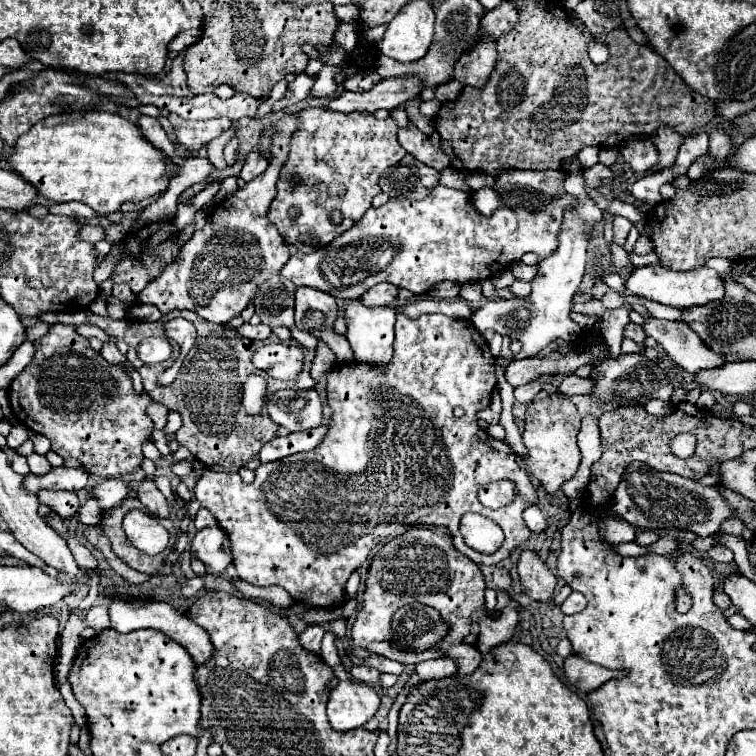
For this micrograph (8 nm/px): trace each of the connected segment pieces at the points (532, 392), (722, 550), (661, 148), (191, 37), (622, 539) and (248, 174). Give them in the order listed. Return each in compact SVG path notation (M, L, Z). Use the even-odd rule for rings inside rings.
M542 375L542 377L538 377L538 379L534 379L534 381L518 387L518 389L514 389L514 391L516 391L516 401L520 401L520 403L530 403L530 401L536 397L536 393L542 391L542 387L544 387L546 383L550 383L552 379L554 379L554 375Z
M718 545L718 547L710 549L708 555L712 561L718 561L718 563L732 563L734 561L734 553L726 545Z
M670 127L658 129L658 133L654 133L654 143L658 147L658 163L654 165L652 173L660 173L664 169L674 167L676 155L683 140L684 137L676 131L670 131Z
M195 28L180 33L169 43L168 52L180 52L184 48L194 44L200 38L200 35L201 30Z
M602 517L600 529L602 529L602 535L606 537L606 541L610 541L612 545L630 543L630 541L634 541L634 535L636 535L634 525L626 523L626 521L618 521L614 517Z
M250 153L250 155L246 157L246 161L244 161L244 167L242 167L242 171L240 171L240 177L242 177L244 181L250 181L250 179L258 177L260 173L264 173L266 167L268 167L268 161L266 161L260 153Z

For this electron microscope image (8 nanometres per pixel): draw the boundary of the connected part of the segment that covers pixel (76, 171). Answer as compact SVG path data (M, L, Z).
M106 111L50 115L22 133L6 157L12 171L56 203L80 201L96 213L114 213L122 203L140 203L168 187L172 163L128 119Z

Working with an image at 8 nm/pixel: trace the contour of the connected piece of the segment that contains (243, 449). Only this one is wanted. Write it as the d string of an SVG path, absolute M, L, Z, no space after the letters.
M174 310L164 314L159 321L165 323L178 316L189 320L198 333L194 347L186 355L186 361L172 383L178 385L182 393L176 393L172 385L156 387L148 377L142 377L144 389L152 401L162 403L166 409L178 411L182 415L182 427L174 439L186 447L204 467L238 473L240 467L260 453L264 443L276 437L276 425L270 421L270 417L266 417L266 413L252 417L246 415L242 407L242 385L248 375L256 373L250 353L260 343L238 335L230 325L214 325L188 310Z

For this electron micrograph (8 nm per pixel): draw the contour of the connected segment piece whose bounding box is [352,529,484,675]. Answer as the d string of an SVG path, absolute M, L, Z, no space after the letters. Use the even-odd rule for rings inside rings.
M410 529L404 535L388 541L372 557L372 565L368 567L366 575L362 607L352 627L354 643L364 647L372 641L388 641L392 615L402 605L414 601L438 609L442 617L452 623L454 633L450 633L442 645L450 649L448 657L458 663L458 675L468 675L474 671L480 665L482 655L478 649L464 645L462 641L470 631L470 615L484 605L484 577L474 561L454 549L452 537L448 533L436 533L432 529Z

